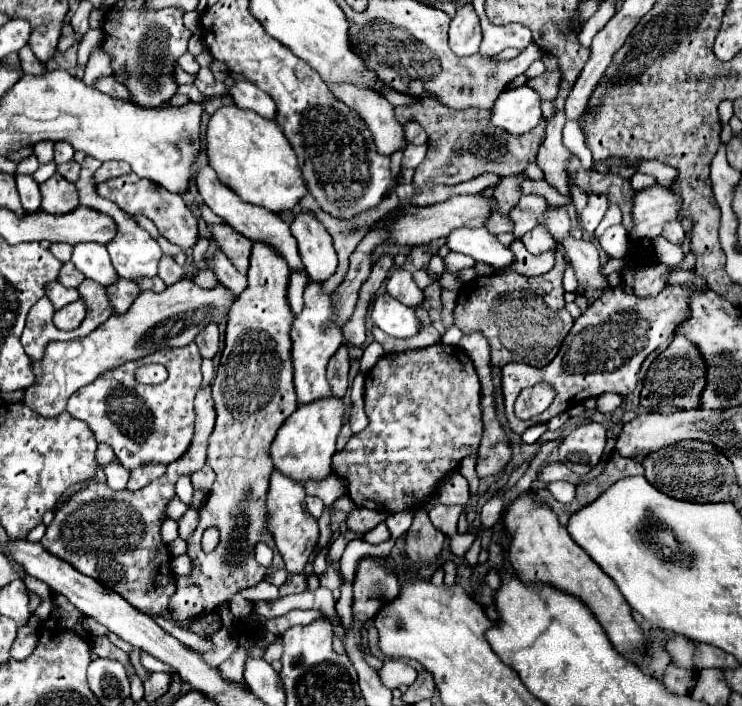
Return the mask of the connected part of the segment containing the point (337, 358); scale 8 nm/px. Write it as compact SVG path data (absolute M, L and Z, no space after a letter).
M338 349L328 363L328 381L336 397L344 397L348 389L348 349Z

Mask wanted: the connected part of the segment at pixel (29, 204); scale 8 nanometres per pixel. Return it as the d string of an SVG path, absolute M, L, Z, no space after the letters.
M18 175L16 185L18 185L18 193L20 193L26 213L40 213L42 211L42 203L40 203L42 197L40 197L38 183L30 175Z

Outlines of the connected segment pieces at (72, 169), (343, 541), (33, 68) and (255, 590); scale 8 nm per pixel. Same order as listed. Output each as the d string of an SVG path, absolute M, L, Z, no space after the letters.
M70 161L70 163L66 163L66 165L58 165L56 171L58 171L66 181L74 183L74 181L78 179L78 175L80 175L80 165L78 165L76 161Z
M346 531L346 533L342 533L334 543L332 543L332 547L330 547L330 557L334 559L334 561L340 561L340 557L342 557L342 553L344 553L344 547L352 541L352 539L362 539L364 537L364 533L356 533L356 531Z
M28 45L18 55L20 55L20 63L22 63L24 73L28 73L28 75L44 75L48 71L46 65L36 59L36 55L32 53L32 49Z
M263 580L254 587L243 589L238 593L253 603L258 601L274 601L281 597L279 588L266 580Z

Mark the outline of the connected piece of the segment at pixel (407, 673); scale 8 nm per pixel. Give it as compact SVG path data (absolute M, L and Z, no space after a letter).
M386 661L378 673L388 689L396 689L400 685L412 685L416 679L416 669L402 661Z

